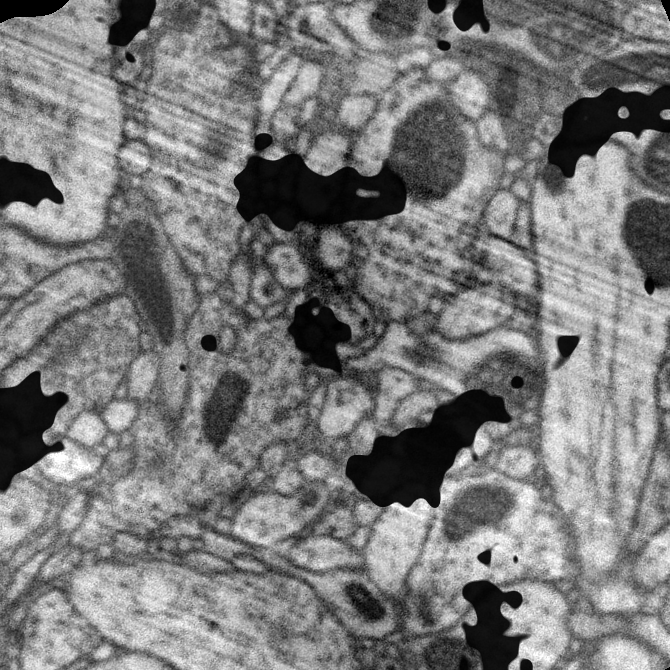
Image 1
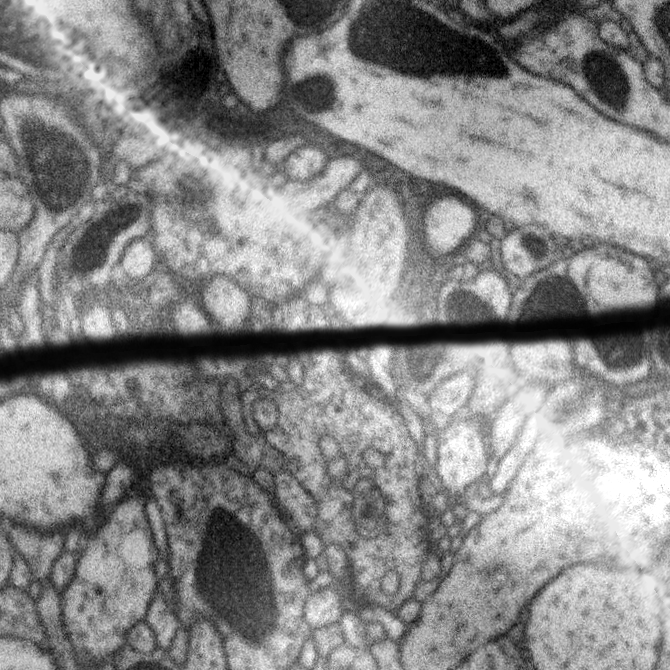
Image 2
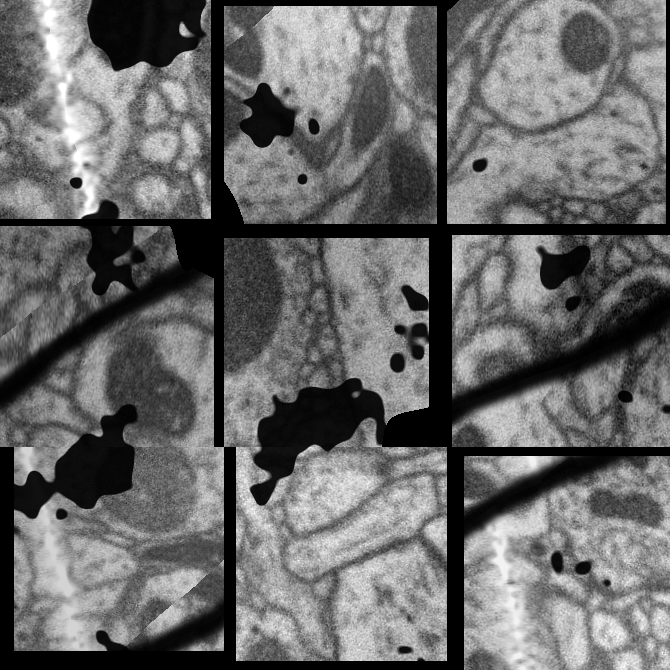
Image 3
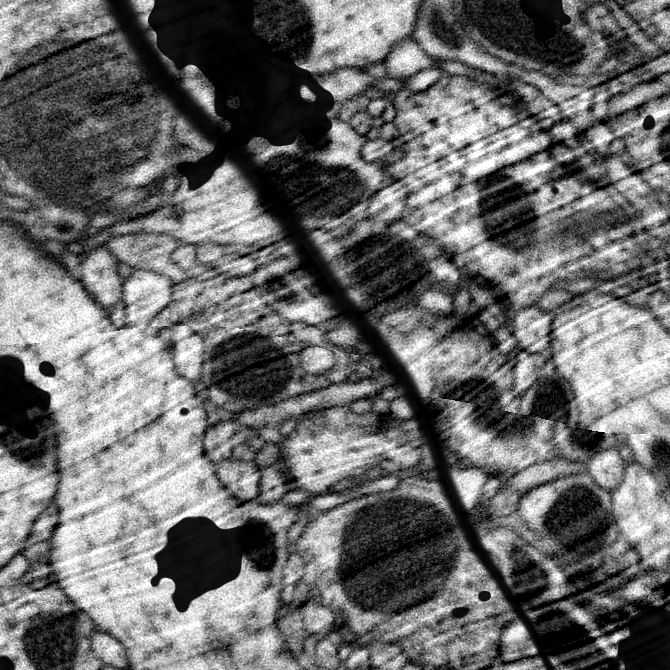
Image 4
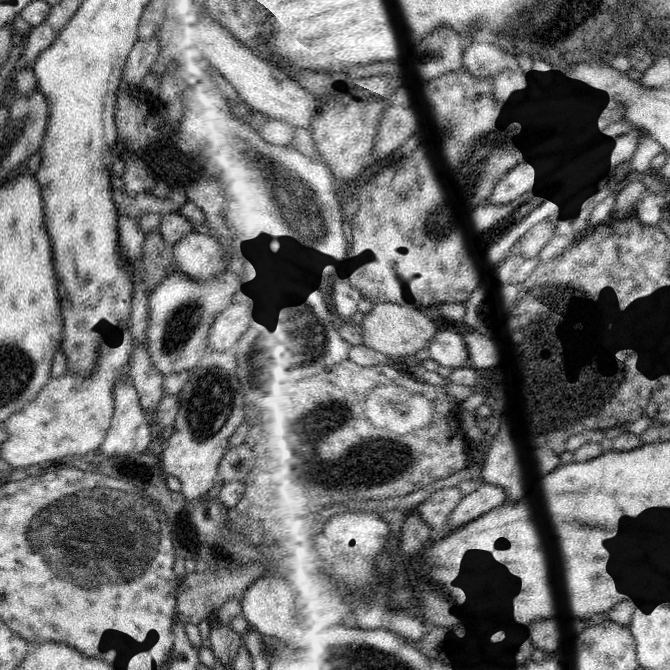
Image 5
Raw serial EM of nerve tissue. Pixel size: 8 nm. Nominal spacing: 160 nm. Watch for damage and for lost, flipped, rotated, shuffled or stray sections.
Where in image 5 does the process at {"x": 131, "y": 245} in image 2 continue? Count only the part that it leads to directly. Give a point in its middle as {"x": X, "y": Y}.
{"x": 524, "y": 177}

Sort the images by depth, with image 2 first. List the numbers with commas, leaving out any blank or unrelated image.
2, 1, 3, 5, 4

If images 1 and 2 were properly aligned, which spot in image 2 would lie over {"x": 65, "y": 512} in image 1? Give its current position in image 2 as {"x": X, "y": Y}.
{"x": 382, "y": 631}

